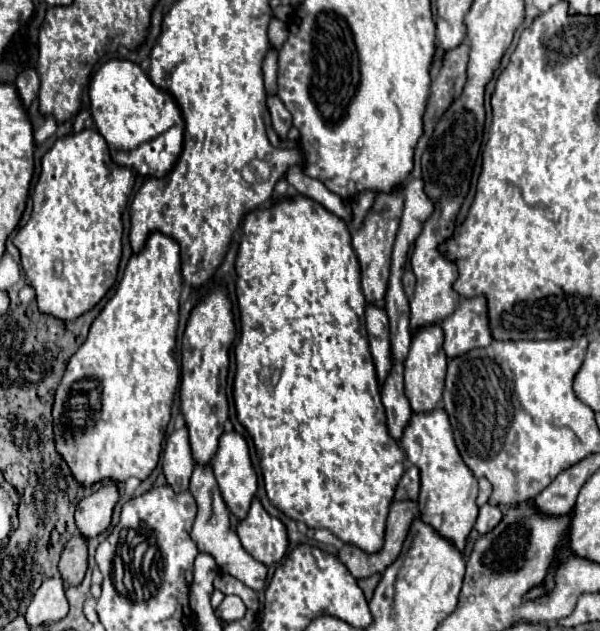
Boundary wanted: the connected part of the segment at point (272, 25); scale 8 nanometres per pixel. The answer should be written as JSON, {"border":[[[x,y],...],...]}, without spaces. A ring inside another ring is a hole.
{"border":[[[273,16],[271,22],[269,22],[269,42],[271,42],[271,46],[279,48],[285,40],[287,40],[287,24]]]}

